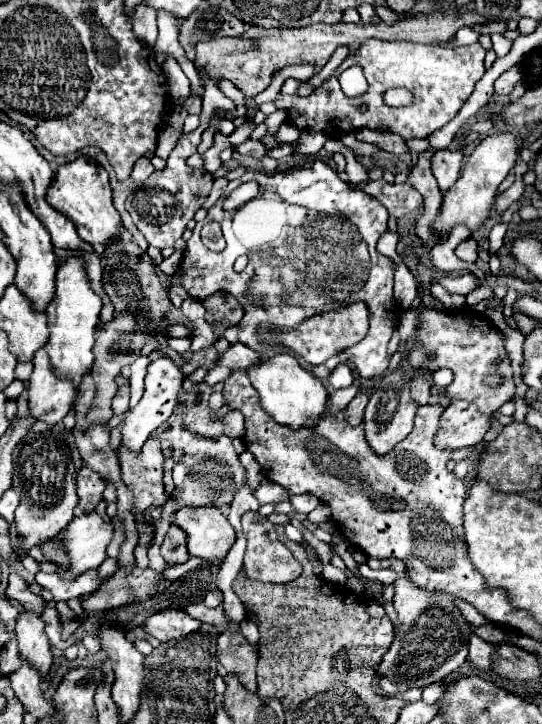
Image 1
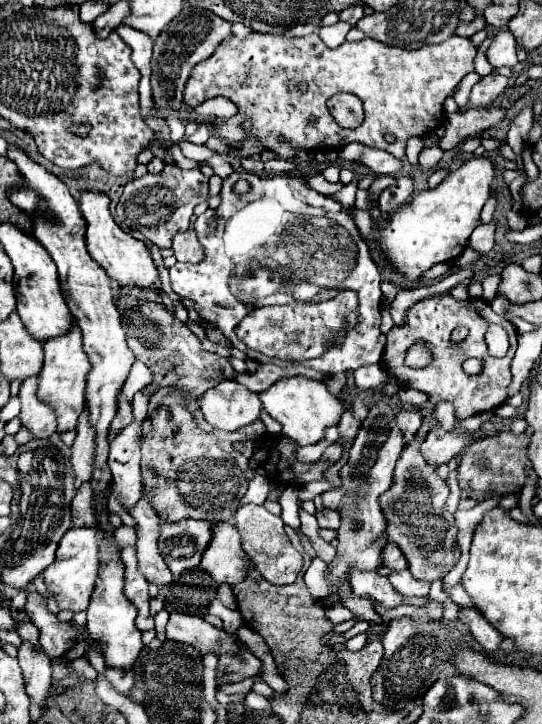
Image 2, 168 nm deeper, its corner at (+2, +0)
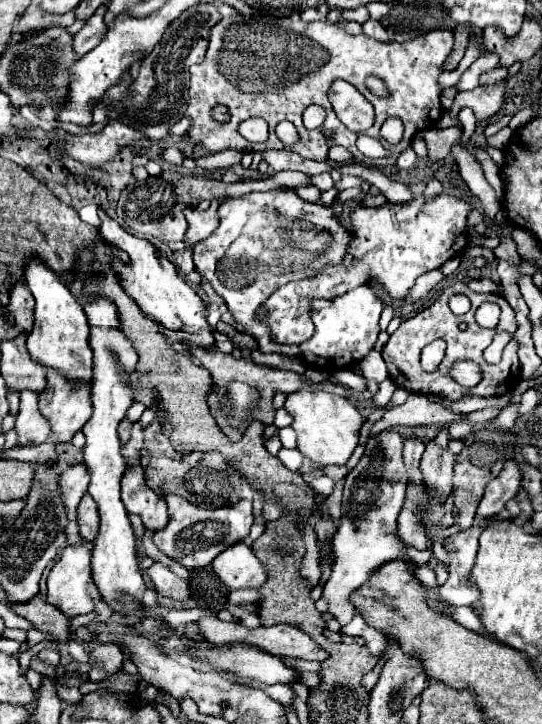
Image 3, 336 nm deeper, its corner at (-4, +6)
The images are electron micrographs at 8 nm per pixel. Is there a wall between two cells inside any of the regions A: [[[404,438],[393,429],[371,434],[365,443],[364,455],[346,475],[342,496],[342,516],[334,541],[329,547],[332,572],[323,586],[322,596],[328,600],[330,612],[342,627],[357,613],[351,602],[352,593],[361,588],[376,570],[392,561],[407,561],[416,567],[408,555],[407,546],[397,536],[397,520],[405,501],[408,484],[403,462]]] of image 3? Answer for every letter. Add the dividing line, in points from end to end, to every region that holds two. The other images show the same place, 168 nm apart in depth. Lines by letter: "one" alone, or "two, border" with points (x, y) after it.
A: one

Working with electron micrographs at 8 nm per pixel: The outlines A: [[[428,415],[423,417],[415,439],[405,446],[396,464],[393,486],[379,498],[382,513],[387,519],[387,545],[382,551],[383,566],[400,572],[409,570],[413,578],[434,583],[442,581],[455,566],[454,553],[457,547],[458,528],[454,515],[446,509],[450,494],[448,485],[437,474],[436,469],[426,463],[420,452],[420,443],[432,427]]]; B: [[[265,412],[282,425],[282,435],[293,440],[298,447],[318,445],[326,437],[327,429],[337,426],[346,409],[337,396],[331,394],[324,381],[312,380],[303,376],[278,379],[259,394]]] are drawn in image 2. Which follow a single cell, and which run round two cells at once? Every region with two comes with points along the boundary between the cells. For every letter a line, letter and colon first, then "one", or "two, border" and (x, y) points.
A: two, border (387, 543), (394, 542), (401, 549), (402, 554), (406, 558), (408, 568)
B: one

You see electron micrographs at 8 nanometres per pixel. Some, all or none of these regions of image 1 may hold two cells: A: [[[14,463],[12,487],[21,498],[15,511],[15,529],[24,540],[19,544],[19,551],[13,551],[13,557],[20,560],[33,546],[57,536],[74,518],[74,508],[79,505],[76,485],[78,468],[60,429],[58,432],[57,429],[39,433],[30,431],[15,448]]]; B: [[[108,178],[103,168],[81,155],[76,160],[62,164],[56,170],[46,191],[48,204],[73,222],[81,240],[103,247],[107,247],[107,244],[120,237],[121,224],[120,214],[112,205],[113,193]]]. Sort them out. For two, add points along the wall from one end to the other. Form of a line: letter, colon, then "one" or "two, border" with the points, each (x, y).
A: one
B: one

